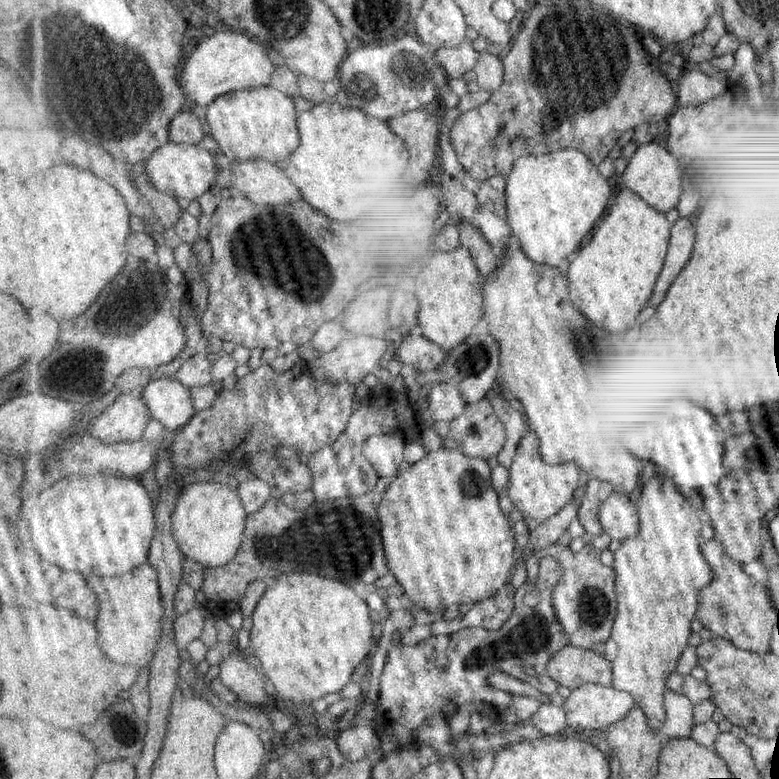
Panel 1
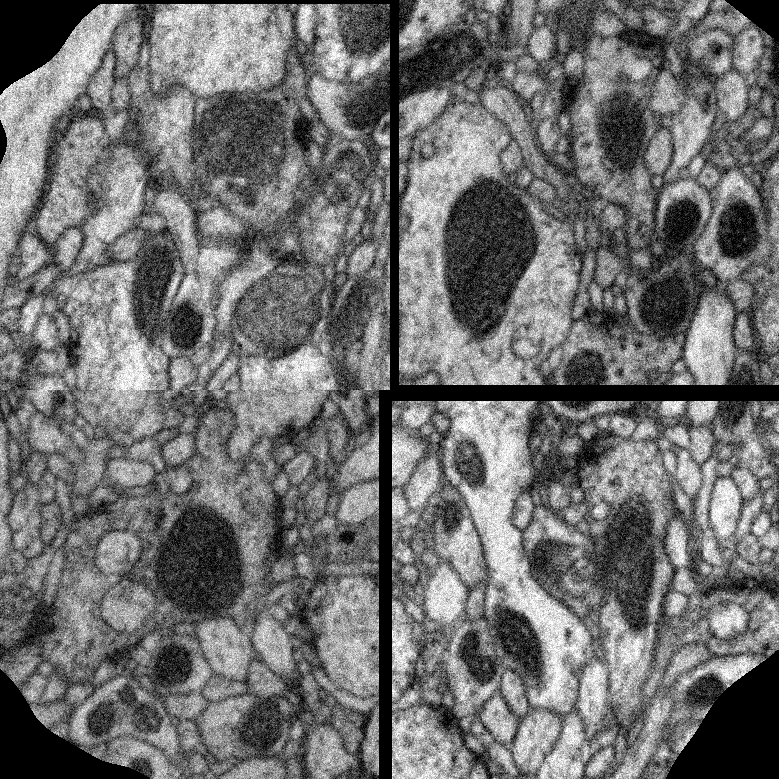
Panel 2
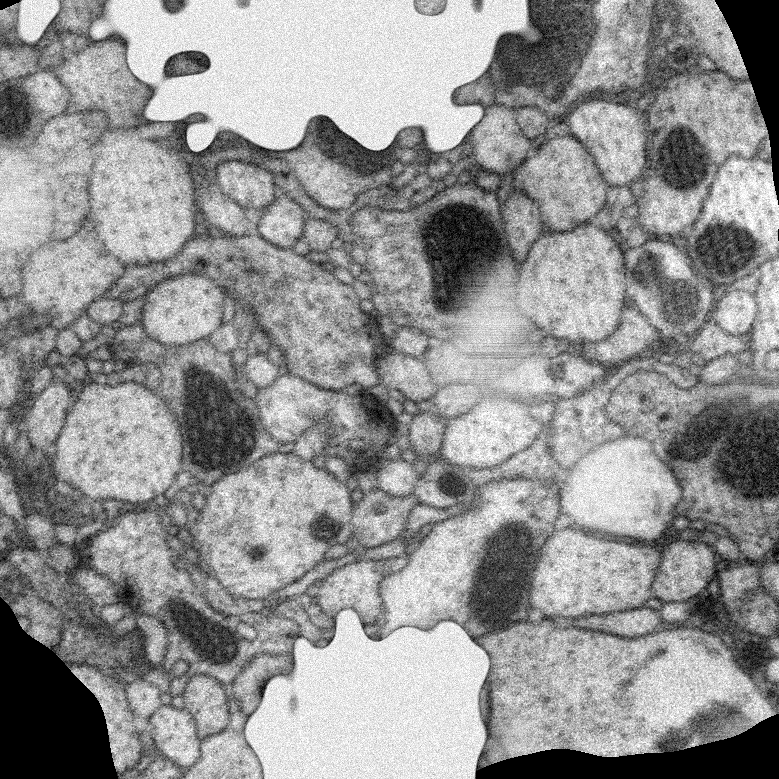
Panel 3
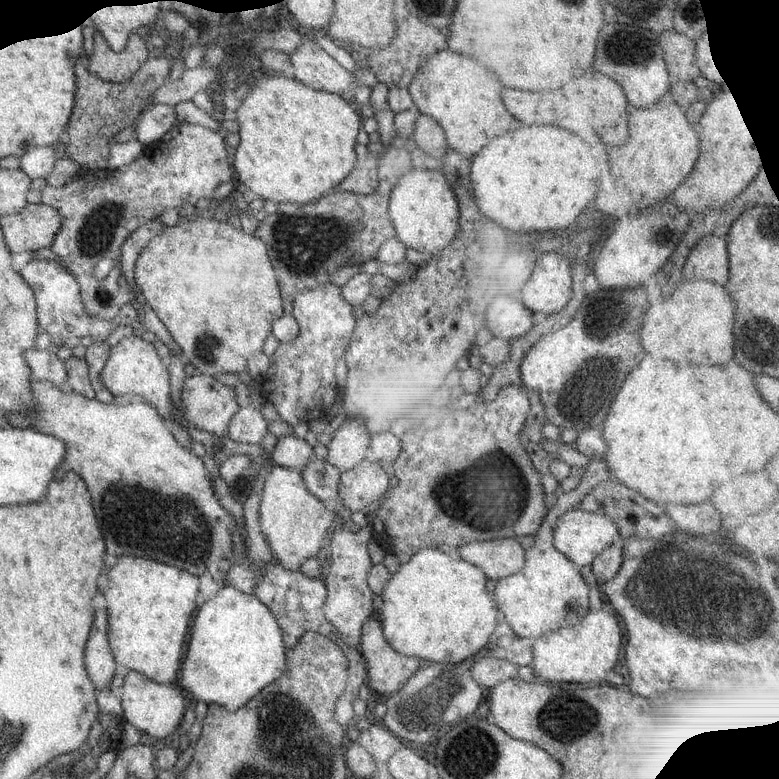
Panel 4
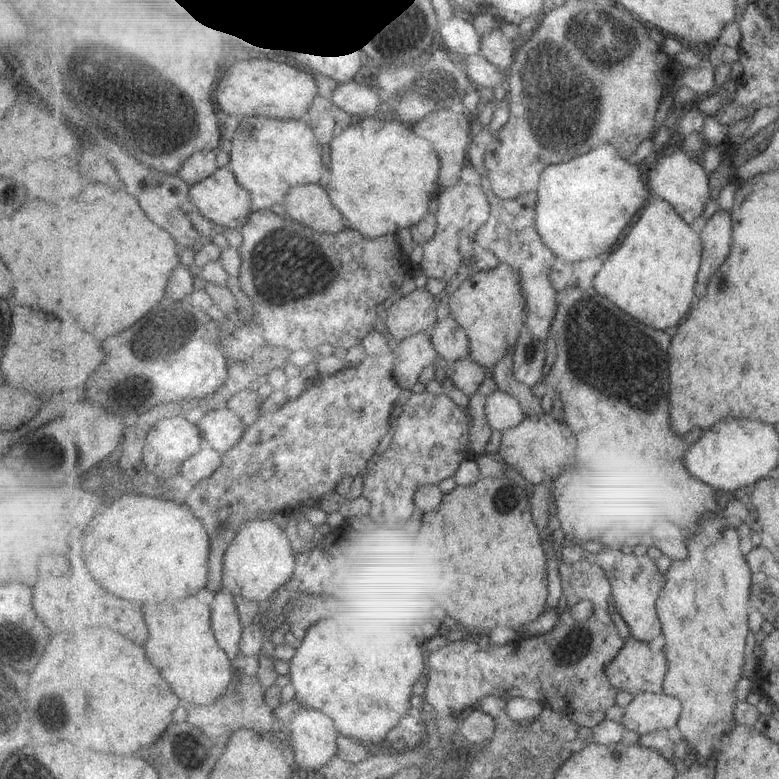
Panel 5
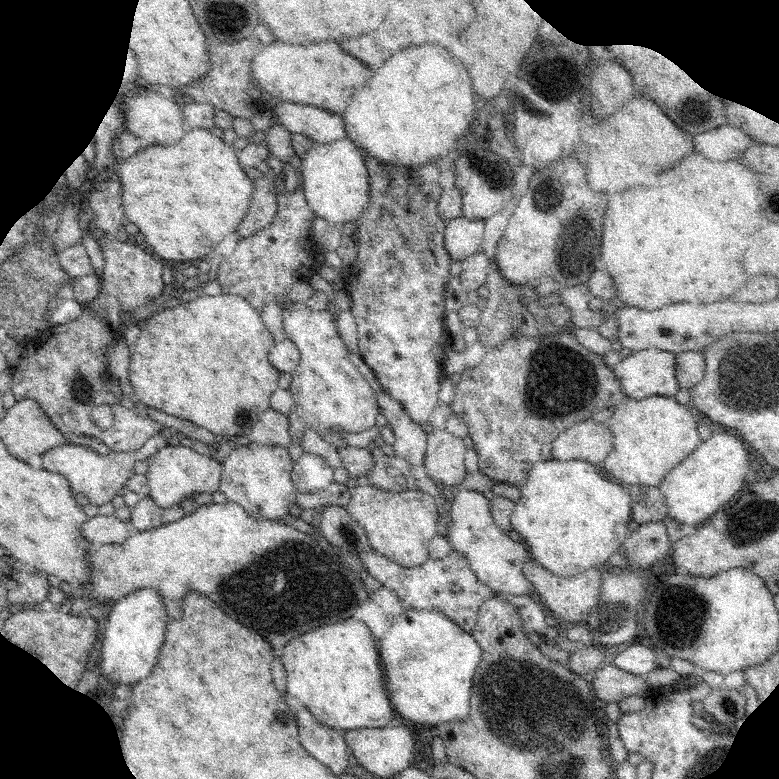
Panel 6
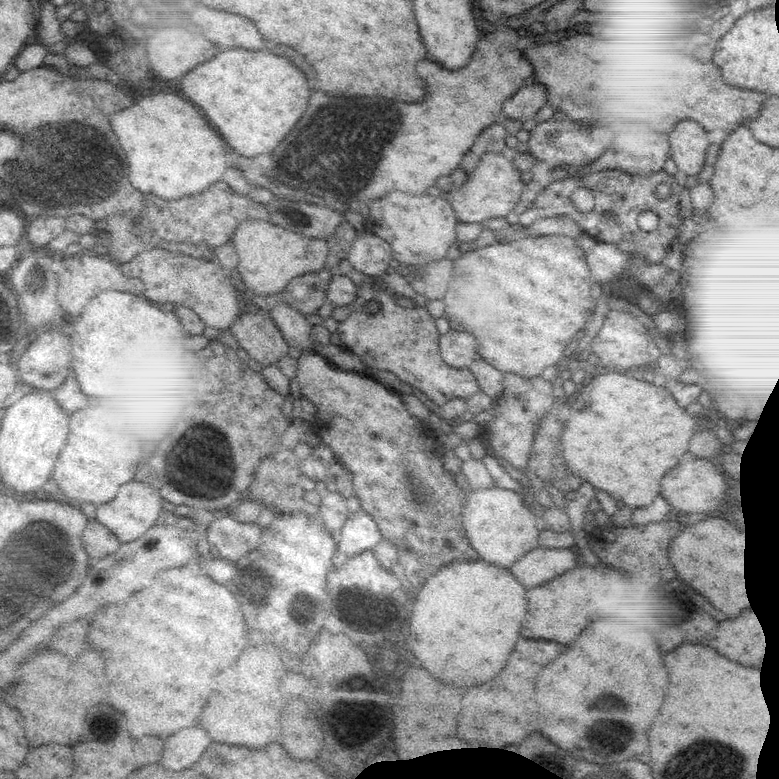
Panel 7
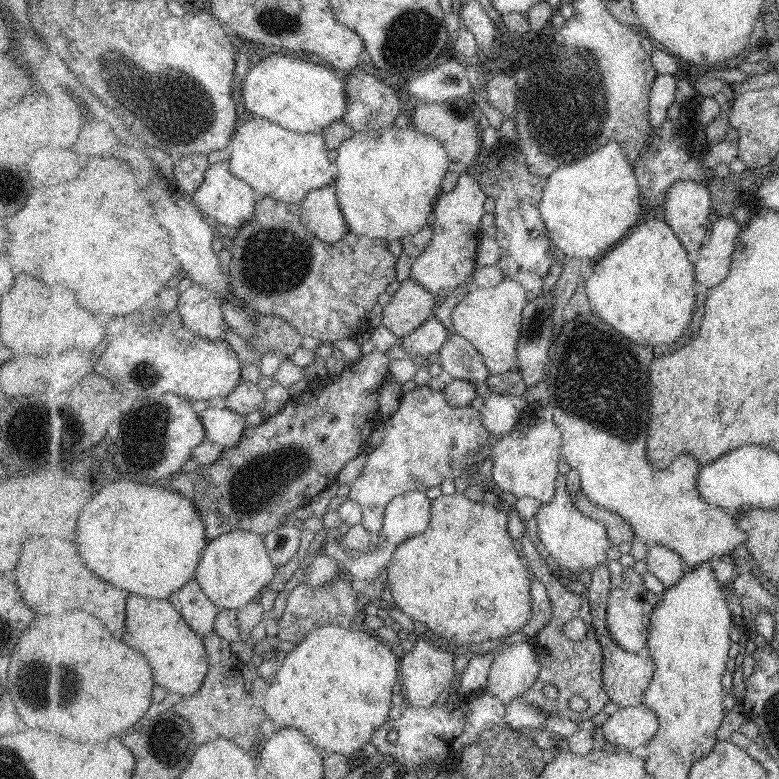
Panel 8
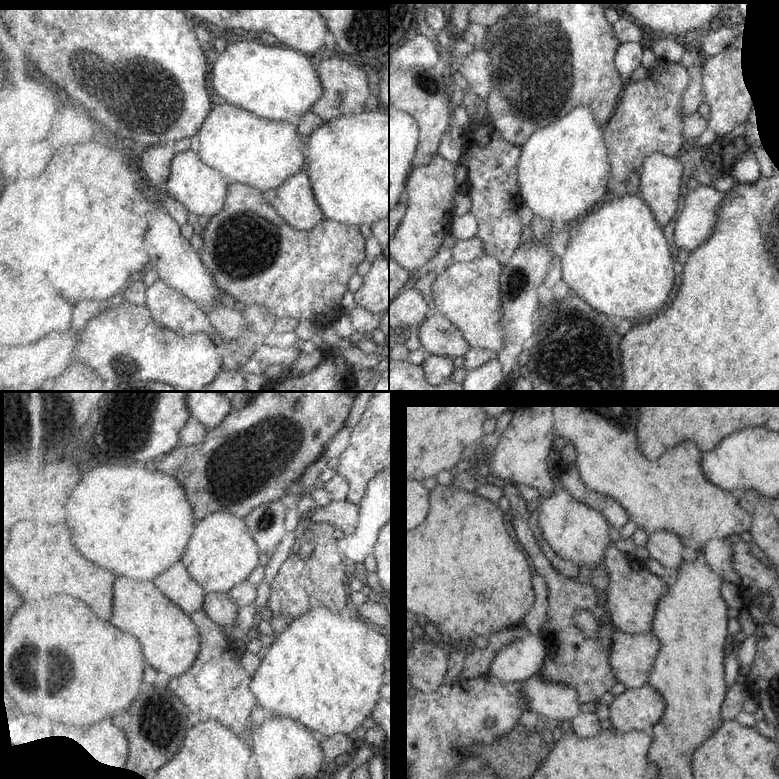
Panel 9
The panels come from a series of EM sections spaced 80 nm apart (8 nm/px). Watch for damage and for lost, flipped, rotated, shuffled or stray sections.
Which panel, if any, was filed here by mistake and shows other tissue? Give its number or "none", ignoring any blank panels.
2

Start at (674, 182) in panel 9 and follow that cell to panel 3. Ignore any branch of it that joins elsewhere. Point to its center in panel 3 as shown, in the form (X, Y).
(687, 567)

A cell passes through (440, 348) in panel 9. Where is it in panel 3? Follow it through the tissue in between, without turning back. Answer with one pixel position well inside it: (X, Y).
(452, 402)

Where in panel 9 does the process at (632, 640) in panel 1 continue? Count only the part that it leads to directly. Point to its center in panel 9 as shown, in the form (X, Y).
(692, 621)

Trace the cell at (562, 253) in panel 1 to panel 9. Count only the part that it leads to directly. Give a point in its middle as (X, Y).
(564, 170)

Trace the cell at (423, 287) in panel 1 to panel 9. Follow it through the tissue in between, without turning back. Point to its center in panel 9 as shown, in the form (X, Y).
(470, 294)

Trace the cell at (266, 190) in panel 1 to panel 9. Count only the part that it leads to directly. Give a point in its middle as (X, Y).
(295, 201)

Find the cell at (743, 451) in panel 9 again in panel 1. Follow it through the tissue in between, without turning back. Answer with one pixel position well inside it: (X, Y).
(686, 441)

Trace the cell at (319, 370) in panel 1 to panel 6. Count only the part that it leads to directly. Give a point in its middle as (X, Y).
(409, 445)

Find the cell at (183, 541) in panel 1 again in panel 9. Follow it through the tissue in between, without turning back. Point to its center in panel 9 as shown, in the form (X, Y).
(222, 553)

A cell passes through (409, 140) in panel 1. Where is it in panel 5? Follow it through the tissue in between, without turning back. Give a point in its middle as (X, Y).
(449, 128)

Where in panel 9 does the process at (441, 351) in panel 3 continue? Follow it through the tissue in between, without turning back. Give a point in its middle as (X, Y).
(383, 287)

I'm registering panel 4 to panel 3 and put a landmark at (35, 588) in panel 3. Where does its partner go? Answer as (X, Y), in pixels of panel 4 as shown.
(155, 58)

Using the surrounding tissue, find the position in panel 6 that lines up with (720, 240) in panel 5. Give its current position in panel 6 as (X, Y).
(320, 747)

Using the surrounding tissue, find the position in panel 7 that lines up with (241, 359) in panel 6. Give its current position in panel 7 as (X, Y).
(489, 323)

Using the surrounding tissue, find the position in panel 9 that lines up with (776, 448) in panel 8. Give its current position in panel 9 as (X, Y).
(770, 427)

